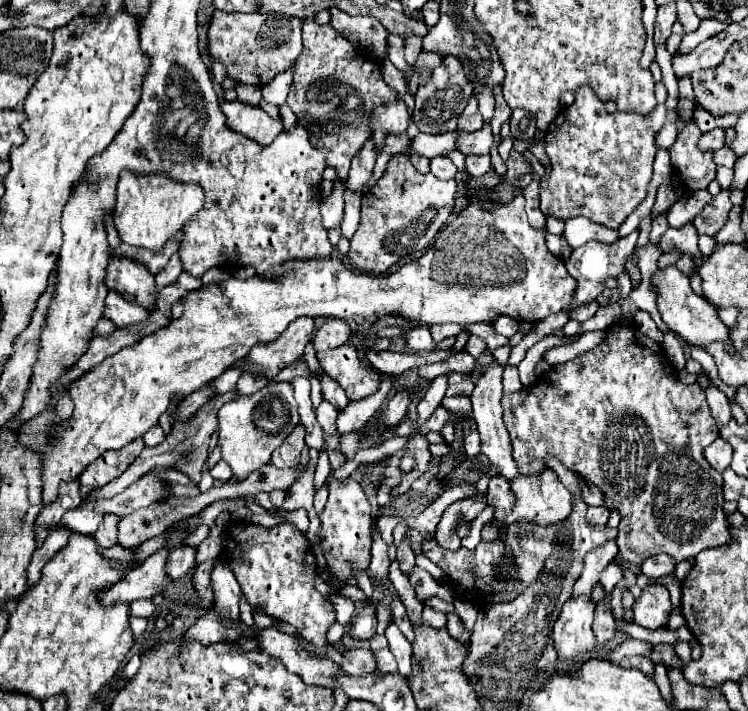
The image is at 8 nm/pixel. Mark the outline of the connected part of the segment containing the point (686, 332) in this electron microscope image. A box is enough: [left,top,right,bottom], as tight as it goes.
[650,264,728,346]

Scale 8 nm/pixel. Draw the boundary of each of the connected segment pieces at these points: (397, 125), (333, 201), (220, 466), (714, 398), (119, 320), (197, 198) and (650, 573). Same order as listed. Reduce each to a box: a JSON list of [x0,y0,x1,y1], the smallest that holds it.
[[370,102,408,150],[320,179,344,228],[210,460,232,482],[704,384,732,424],[104,290,148,328],[114,172,204,250],[640,556,674,578]]

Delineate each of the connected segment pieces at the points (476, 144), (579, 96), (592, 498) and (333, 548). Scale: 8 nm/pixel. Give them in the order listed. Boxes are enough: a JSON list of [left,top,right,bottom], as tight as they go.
[[456,124,492,154],[540,86,666,230],[582,484,604,506],[320,476,372,578]]

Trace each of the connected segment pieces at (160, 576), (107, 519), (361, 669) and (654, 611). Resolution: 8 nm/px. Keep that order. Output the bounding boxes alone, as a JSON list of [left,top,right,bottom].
[[102,548,168,604],[94,516,120,548],[338,648,374,676],[632,584,672,630]]

